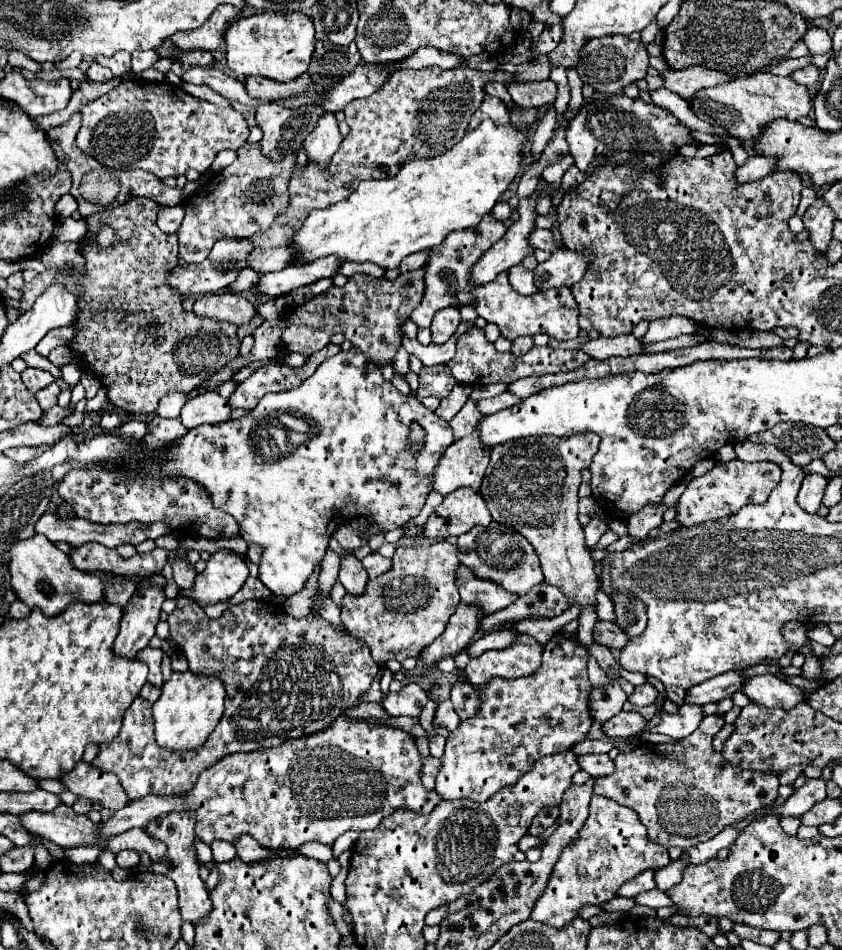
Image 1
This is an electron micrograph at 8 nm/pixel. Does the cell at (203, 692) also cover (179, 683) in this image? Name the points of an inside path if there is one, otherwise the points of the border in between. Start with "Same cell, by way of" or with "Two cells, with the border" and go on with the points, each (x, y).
Same cell, by way of (186, 707)

